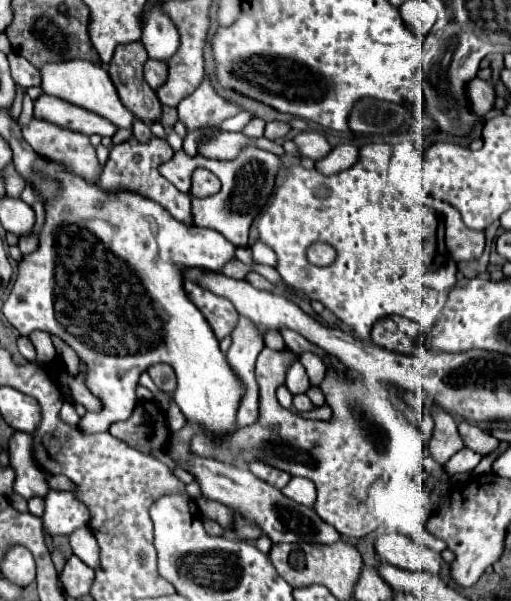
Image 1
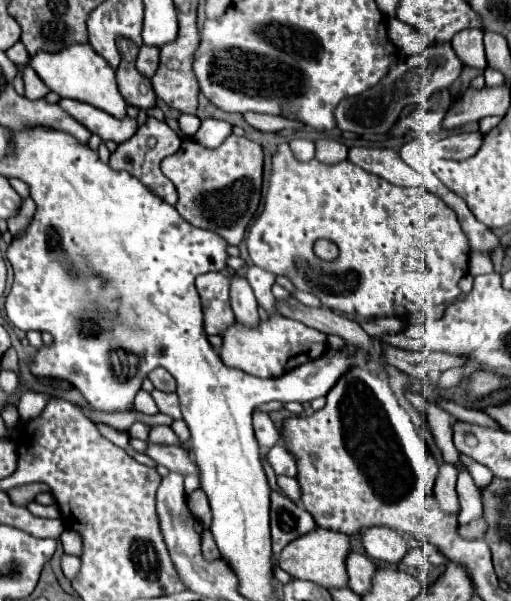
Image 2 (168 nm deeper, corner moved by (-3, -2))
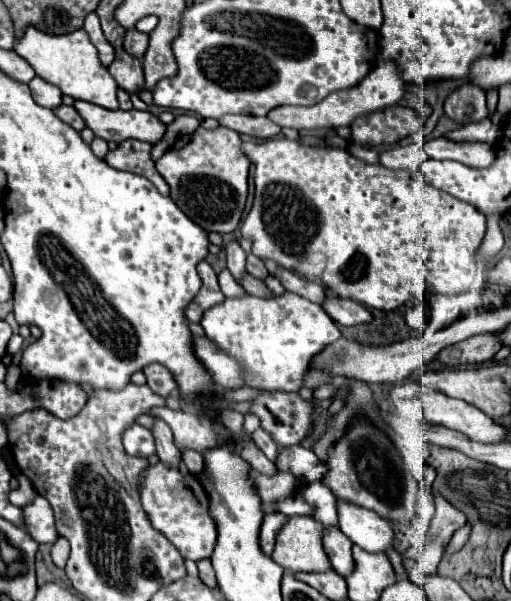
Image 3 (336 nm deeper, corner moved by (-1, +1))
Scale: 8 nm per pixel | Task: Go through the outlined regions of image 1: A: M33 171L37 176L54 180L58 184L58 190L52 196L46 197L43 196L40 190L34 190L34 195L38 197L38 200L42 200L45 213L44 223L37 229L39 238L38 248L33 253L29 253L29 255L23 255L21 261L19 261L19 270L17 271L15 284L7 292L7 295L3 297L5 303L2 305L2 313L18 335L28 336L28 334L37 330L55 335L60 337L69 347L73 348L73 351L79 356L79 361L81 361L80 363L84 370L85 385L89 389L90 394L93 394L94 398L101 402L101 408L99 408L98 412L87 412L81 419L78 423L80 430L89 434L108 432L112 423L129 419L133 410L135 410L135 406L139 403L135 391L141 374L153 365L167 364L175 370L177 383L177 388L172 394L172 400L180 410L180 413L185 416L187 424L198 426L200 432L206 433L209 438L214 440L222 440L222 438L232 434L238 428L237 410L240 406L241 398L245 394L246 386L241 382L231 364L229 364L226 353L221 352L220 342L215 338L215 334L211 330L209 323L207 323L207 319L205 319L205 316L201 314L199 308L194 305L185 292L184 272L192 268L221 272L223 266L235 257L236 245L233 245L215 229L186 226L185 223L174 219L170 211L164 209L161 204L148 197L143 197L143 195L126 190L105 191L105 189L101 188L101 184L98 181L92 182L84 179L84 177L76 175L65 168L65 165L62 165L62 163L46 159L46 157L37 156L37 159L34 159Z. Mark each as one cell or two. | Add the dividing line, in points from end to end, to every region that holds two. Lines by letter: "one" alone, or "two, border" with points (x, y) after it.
A: one

